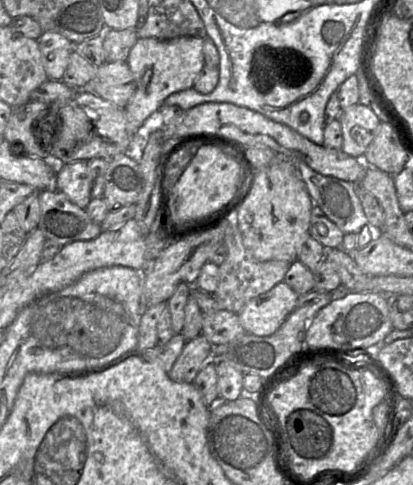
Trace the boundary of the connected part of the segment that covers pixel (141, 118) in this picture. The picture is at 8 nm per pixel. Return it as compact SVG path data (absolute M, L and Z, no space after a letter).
M178 37L169 40L138 39L126 61L136 83L135 93L124 108L133 136L147 121L154 120L167 97L194 86L205 65L203 44L204 39L198 37Z

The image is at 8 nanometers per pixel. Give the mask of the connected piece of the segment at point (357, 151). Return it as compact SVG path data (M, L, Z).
M357 103L342 110L338 119L342 130L341 151L362 159L379 129L379 118L369 107Z

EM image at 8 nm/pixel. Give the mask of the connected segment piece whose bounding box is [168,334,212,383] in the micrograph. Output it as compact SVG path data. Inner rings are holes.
M200 334L186 342L168 376L178 383L192 383L204 364L211 359L211 354L211 344Z

